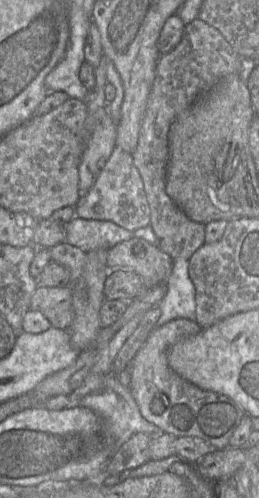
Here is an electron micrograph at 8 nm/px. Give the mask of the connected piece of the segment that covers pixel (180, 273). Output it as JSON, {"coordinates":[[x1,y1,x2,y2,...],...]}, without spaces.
{"coordinates":[[173,259,171,274,165,282,167,286,166,295,157,305,161,310,161,316,156,327,177,318,195,321,195,287,189,277,188,264,188,259]]}

